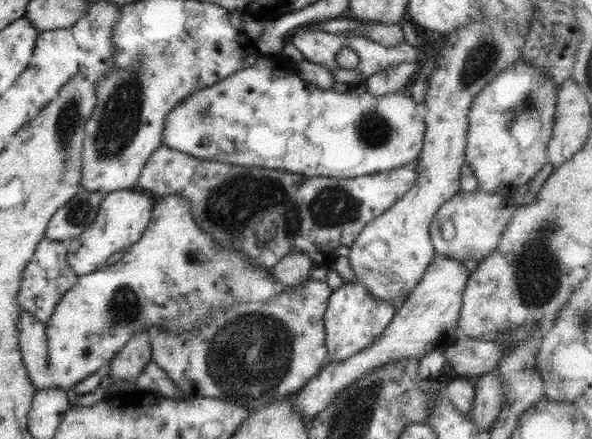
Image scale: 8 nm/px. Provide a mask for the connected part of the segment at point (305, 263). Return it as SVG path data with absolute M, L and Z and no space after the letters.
M292 250L275 266L270 267L270 272L275 277L275 281L281 283L281 287L286 290L311 279L309 274L314 267L308 254L303 254L300 250Z

